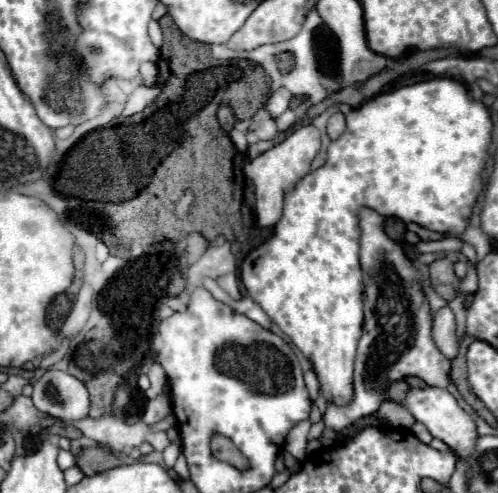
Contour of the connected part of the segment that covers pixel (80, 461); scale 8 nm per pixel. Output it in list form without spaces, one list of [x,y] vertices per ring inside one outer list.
[[[98,445],[98,447],[80,449],[80,453],[76,455],[76,465],[80,467],[80,471],[84,475],[98,475],[98,473],[104,473],[108,469],[120,467],[124,463],[110,449]]]

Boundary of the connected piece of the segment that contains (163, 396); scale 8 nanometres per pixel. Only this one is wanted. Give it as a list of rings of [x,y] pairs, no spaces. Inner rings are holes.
[[[160,393],[158,397],[154,397],[152,401],[148,401],[146,413],[144,413],[144,421],[148,425],[162,421],[168,413],[172,413],[172,405],[170,405],[170,397],[168,393]]]

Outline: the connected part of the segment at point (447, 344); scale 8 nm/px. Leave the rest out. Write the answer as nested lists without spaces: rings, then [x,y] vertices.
[[[442,307],[436,311],[432,337],[438,349],[452,361],[458,353],[458,339],[456,339],[456,321],[450,307]]]

